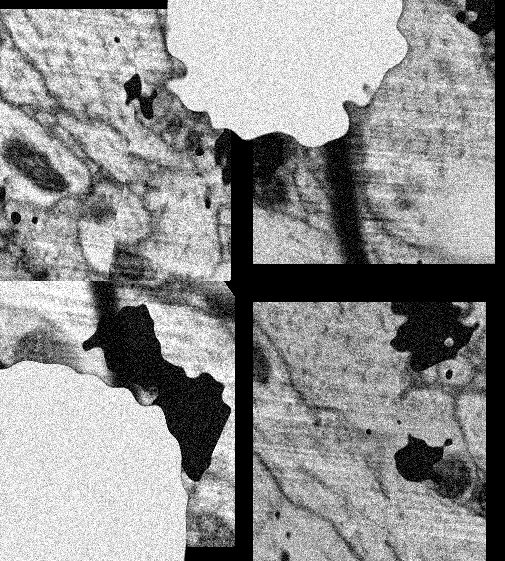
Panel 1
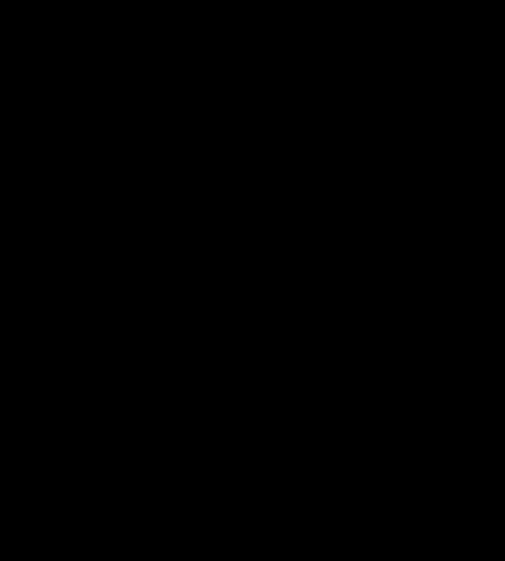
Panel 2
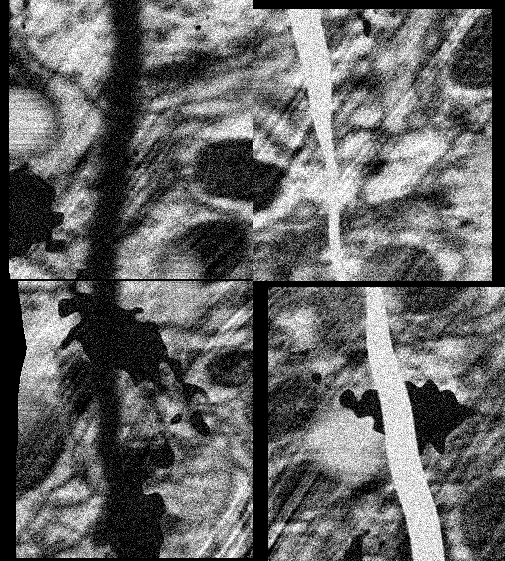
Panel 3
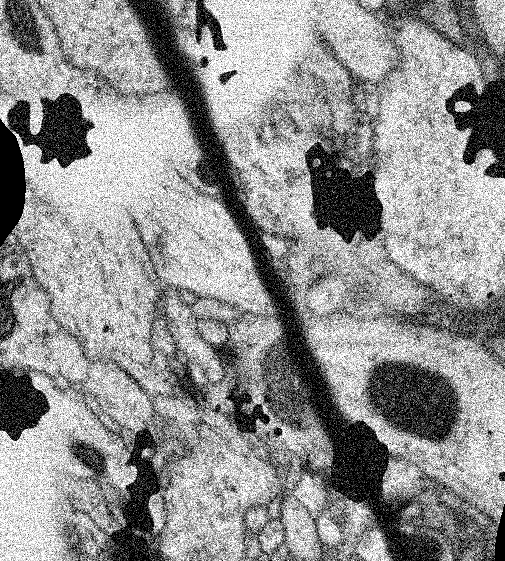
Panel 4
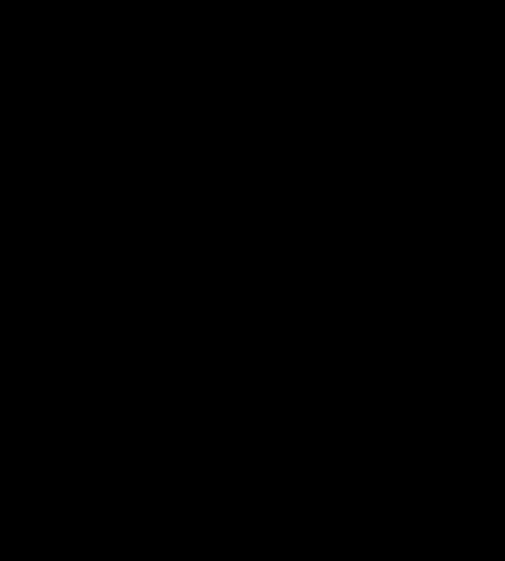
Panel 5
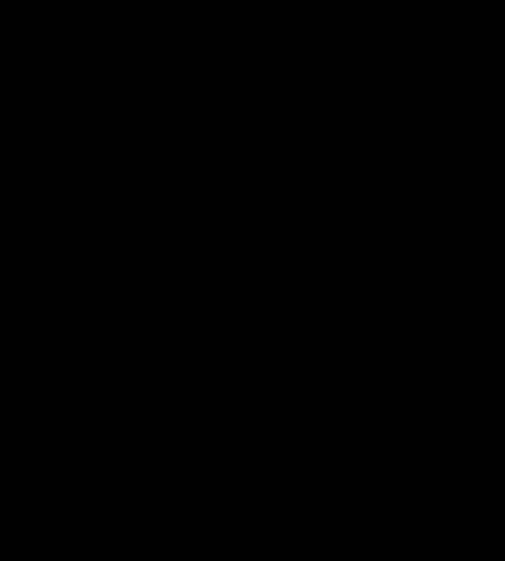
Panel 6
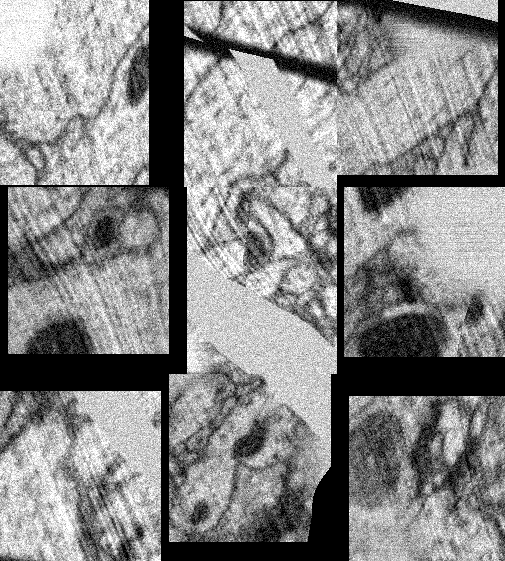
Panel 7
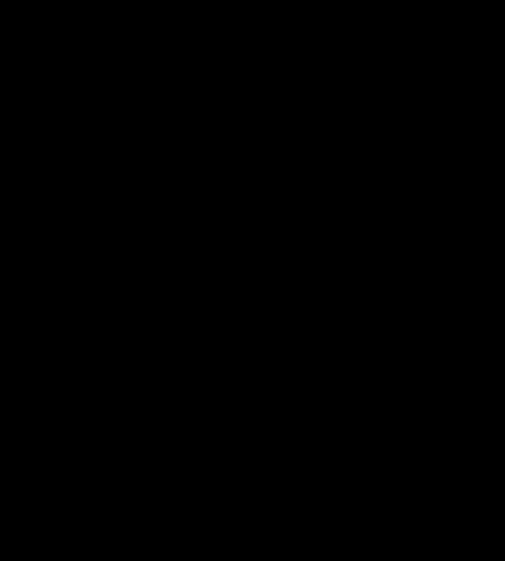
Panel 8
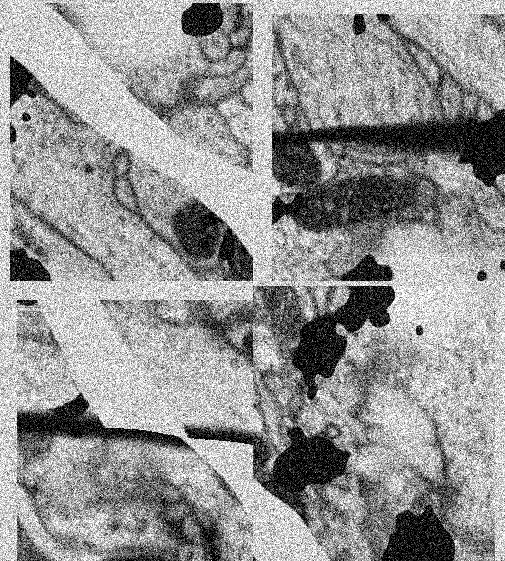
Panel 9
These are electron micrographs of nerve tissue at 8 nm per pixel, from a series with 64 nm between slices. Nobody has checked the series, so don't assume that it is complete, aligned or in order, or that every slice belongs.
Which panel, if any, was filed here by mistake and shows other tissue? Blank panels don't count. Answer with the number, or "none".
3

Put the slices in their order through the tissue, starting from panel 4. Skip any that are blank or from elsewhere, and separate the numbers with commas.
4, 7, 1, 9

